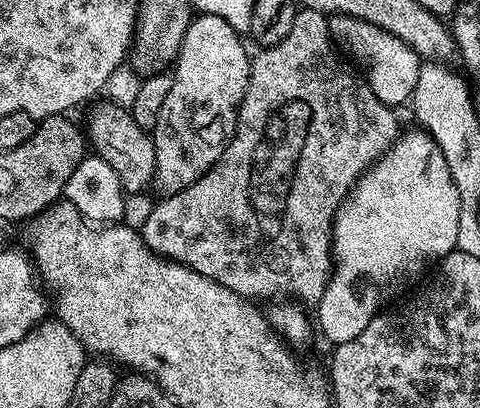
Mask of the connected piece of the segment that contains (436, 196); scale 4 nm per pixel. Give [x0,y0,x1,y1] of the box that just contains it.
[316,130,460,346]

